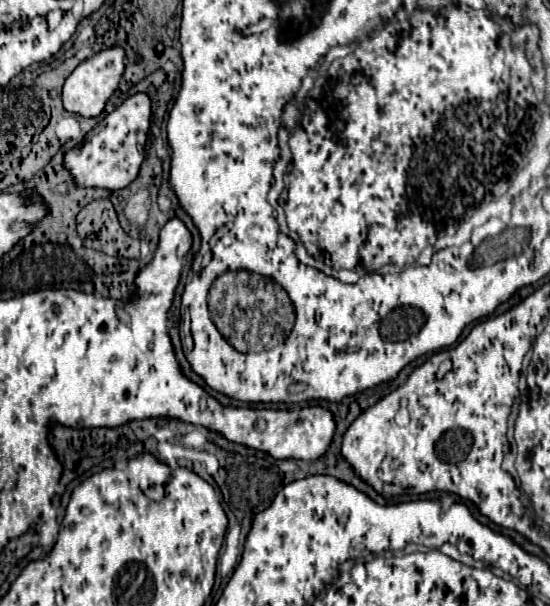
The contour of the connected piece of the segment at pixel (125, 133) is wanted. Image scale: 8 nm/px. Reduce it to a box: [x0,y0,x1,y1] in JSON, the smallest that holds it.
[64,94,150,188]

